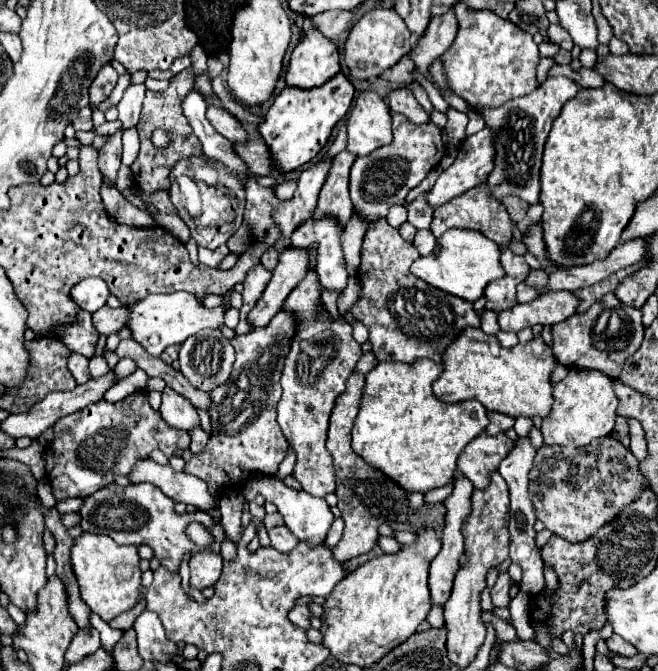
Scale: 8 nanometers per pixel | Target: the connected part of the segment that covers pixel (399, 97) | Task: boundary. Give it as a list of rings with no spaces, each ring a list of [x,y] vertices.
[[[398,88],[392,90],[388,96],[388,104],[394,112],[404,114],[408,120],[412,120],[414,124],[424,124],[430,120],[430,116],[422,110],[422,106],[418,104],[418,100],[414,98],[410,88]]]

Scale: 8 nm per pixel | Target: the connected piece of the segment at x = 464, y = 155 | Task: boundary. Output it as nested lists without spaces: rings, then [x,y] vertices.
[[[484,128],[484,130],[480,130],[478,134],[466,136],[466,140],[464,140],[464,144],[460,146],[460,152],[458,152],[454,164],[452,164],[450,168],[446,168],[446,170],[438,176],[434,188],[428,192],[428,202],[432,204],[432,208],[438,208],[438,206],[442,206],[444,202],[448,202],[448,200],[452,200],[452,198],[464,194],[464,192],[470,190],[470,188],[474,188],[478,182],[488,180],[488,176],[490,176],[490,172],[492,172],[492,168],[494,168],[494,152],[496,152],[496,150],[492,150],[492,132],[490,132],[490,128]]]

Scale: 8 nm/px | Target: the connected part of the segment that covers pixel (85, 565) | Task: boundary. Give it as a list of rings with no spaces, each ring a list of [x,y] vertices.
[[[82,534],[70,548],[70,562],[78,580],[80,596],[104,622],[130,610],[140,596],[140,558],[136,546],[120,546],[108,534]]]

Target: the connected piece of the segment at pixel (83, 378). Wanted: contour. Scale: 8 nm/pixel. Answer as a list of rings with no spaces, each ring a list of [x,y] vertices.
[[[72,354],[70,360],[68,360],[68,368],[76,380],[76,384],[84,384],[88,382],[90,378],[90,372],[88,372],[88,358],[84,358],[82,354]]]

